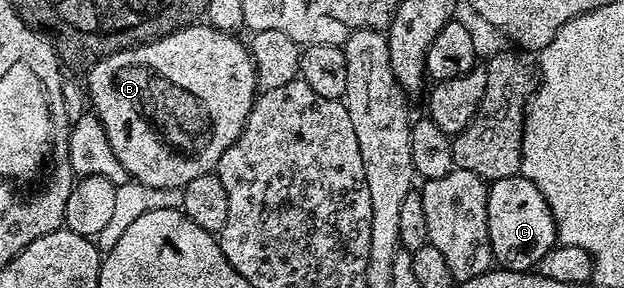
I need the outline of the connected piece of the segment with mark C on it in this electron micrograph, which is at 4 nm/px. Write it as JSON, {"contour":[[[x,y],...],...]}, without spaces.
{"contour":[[[520,174],[499,178],[488,185],[487,230],[493,259],[504,271],[528,272],[558,243],[557,227],[547,198],[539,194],[539,186]]]}

